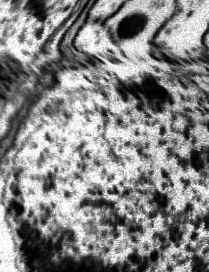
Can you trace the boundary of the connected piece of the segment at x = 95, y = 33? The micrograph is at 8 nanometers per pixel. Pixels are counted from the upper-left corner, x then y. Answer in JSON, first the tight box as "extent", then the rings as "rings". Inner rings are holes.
{"extent":[73,21,121,61],"rings":[[[87,21],[87,23],[79,29],[73,45],[75,45],[81,53],[85,53],[87,57],[91,57],[91,59],[95,59],[95,61],[121,59],[121,57],[119,57],[119,55],[121,55],[121,53],[119,53],[119,47],[117,47],[115,41],[109,37],[109,31],[105,29],[103,23],[91,23],[91,21]]]}

